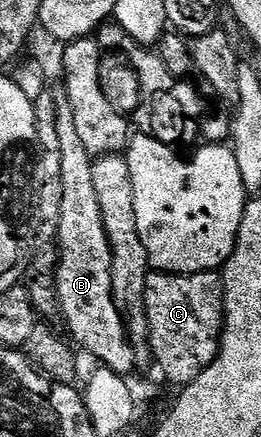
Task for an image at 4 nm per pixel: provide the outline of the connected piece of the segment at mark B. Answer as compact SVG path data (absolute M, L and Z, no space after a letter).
M64 94L57 96L57 129L63 170L63 204L60 207L56 270L59 312L62 317L65 315L72 343L82 353L90 352L98 360L98 365L113 372L128 374L137 368L137 359L133 345L129 343L125 317L113 297L113 247L107 238L103 213L99 210L99 197L95 195L91 178L94 157L87 154L79 133L75 131L75 114L71 114L71 102Z

